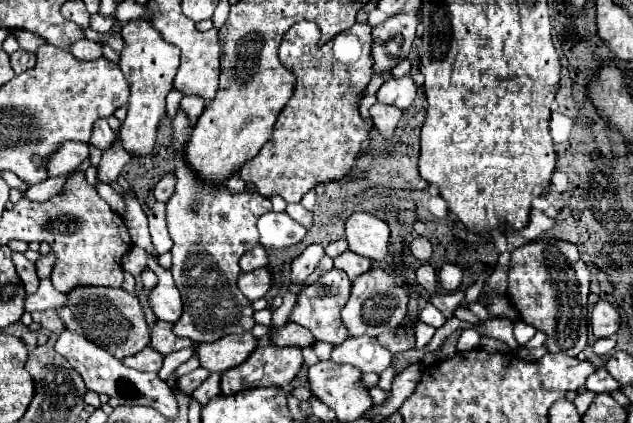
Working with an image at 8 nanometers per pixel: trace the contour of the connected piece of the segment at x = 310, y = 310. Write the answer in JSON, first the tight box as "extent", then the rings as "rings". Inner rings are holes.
{"extent":[292,268,352,346],"rings":[[[332,268],[330,272],[320,276],[314,284],[306,286],[298,294],[298,302],[296,302],[294,312],[292,312],[292,322],[308,328],[314,334],[314,338],[318,338],[320,342],[328,342],[334,346],[344,342],[350,334],[340,318],[340,310],[346,306],[346,302],[350,298],[350,286],[352,286],[352,282],[346,278],[346,274],[342,274],[342,270]]]}

